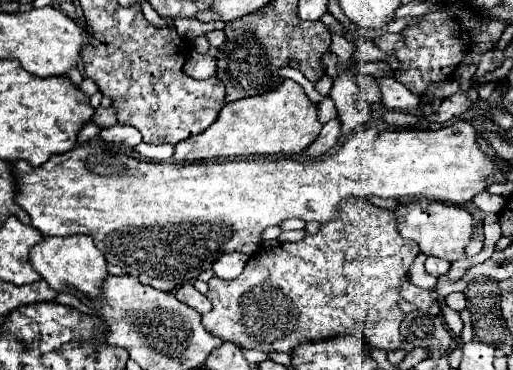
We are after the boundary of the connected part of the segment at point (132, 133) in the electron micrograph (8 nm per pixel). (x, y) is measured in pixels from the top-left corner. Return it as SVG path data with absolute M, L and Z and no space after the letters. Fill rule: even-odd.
M113 125L109 129L103 129L101 135L99 135L103 141L113 141L113 143L125 143L129 147L135 147L141 143L141 135L139 131L135 131L135 127L131 125Z

